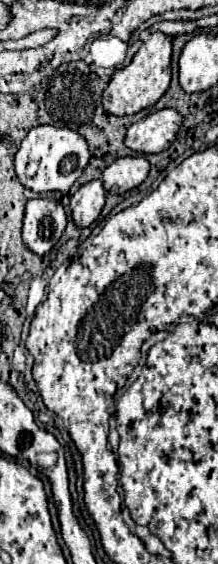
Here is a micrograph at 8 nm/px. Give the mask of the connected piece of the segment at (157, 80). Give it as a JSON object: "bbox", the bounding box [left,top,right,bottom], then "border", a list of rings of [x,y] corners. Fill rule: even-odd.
{"bbox":[103,33,171,115],"border":[[[151,33],[151,37],[139,47],[129,67],[115,71],[109,85],[103,91],[103,107],[111,115],[135,115],[141,109],[153,107],[161,95],[169,89],[171,81],[171,39],[163,33]]]}

